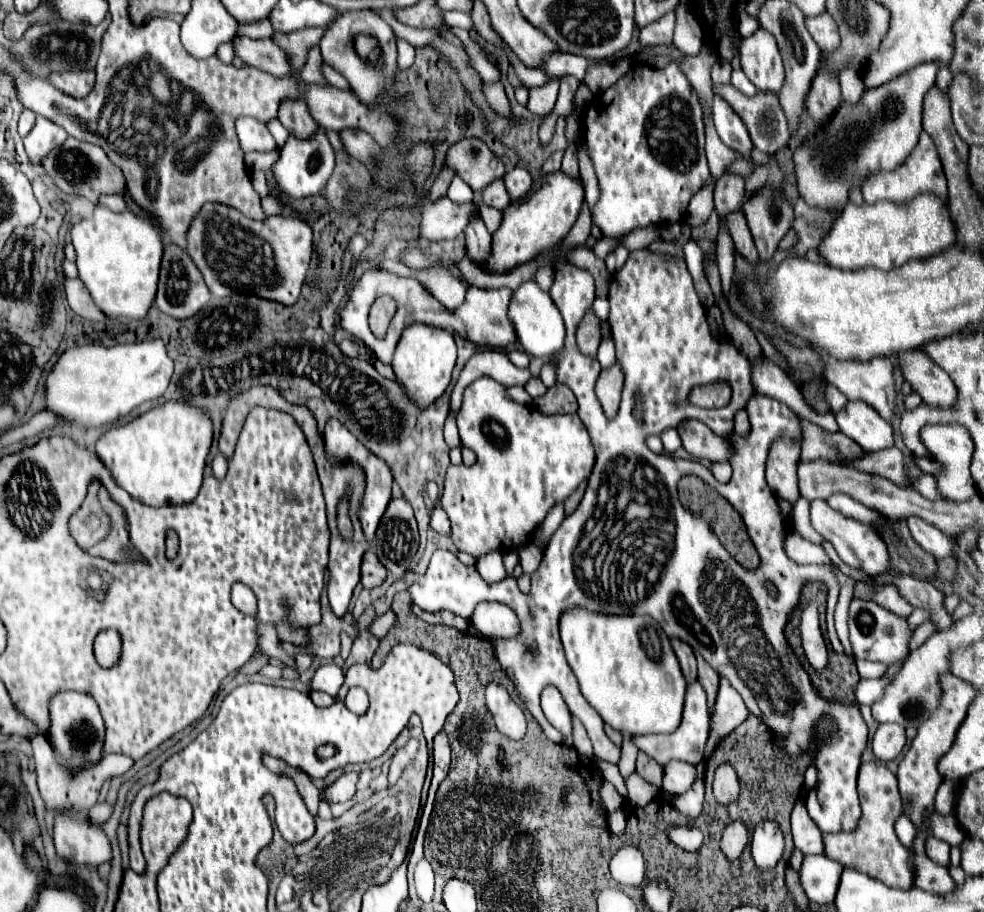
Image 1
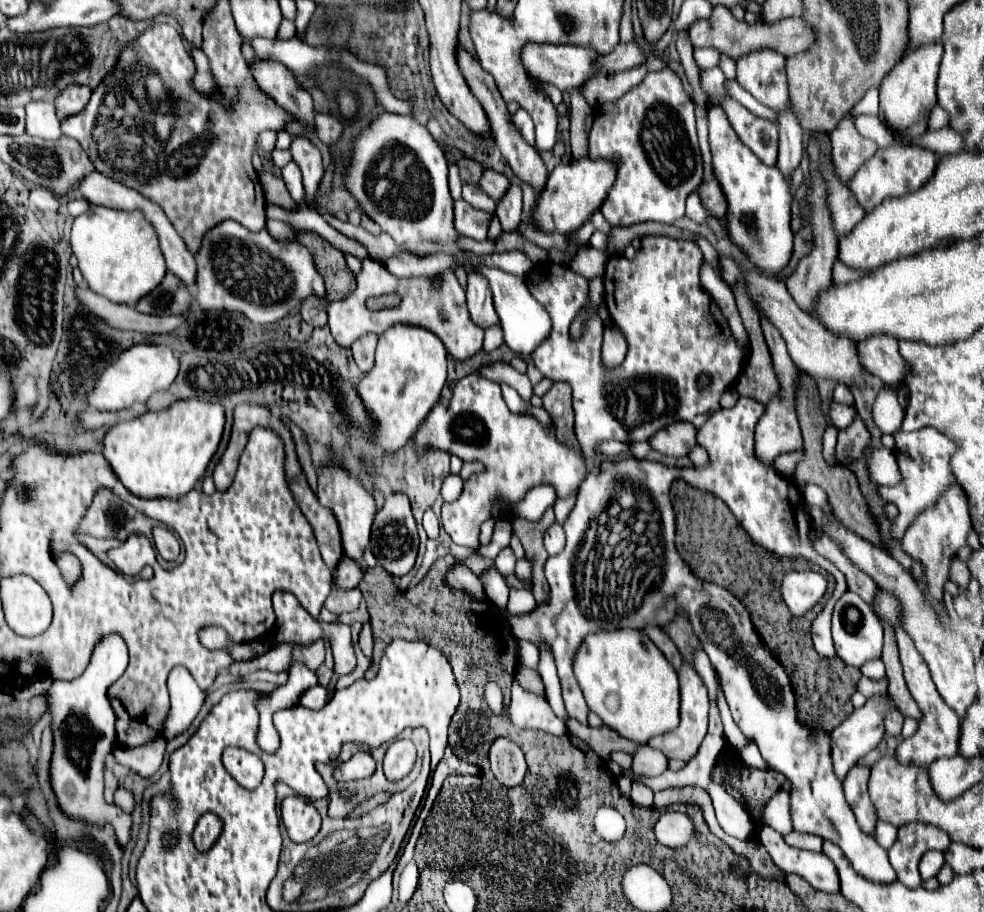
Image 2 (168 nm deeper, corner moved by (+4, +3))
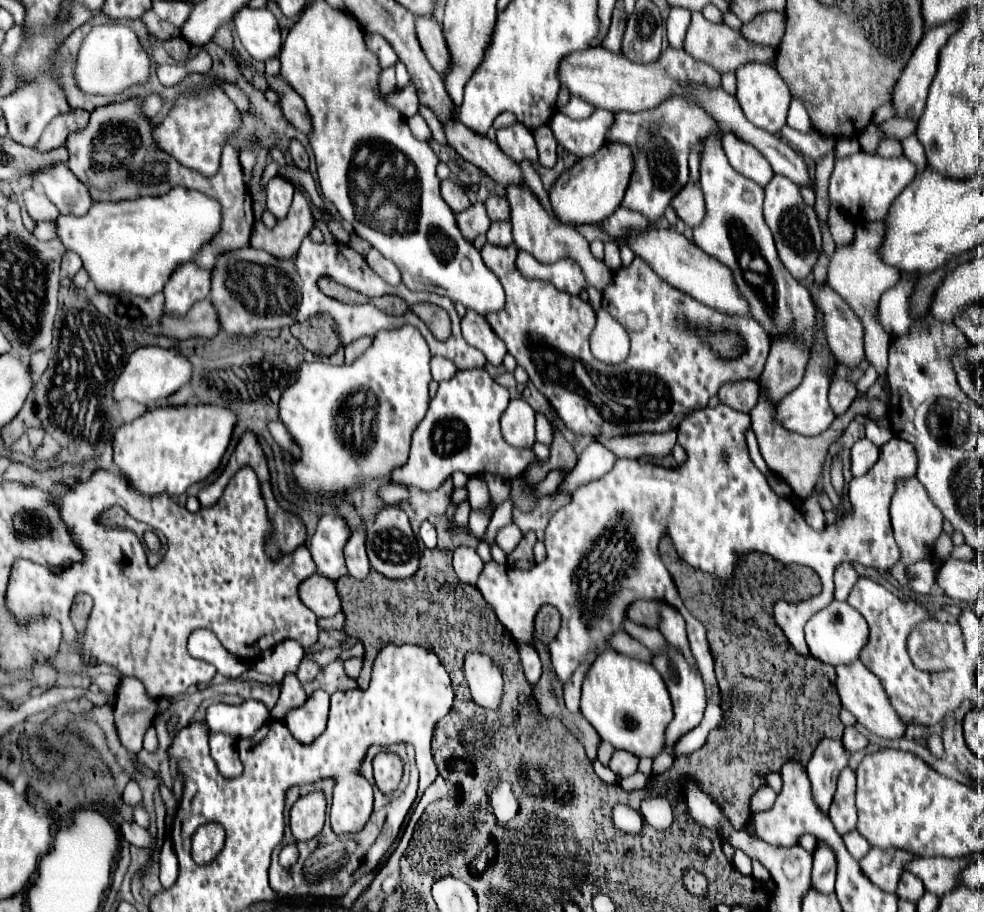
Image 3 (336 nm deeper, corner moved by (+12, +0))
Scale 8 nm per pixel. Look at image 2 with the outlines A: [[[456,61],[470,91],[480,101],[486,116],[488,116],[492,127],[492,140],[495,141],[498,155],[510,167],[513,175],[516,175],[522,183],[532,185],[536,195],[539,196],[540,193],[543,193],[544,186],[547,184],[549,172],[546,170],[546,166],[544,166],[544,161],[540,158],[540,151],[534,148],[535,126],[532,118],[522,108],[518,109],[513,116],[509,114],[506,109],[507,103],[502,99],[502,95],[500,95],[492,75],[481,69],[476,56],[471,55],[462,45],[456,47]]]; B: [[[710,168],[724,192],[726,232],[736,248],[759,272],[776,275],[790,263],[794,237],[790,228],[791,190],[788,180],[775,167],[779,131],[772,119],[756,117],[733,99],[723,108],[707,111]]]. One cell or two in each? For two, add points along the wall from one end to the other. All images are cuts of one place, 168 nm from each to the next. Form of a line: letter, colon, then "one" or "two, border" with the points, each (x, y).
A: two, border (512, 116), (511, 122), (516, 131), (526, 143), (533, 146)
B: two, border (723, 108), (727, 121), (738, 138), (765, 164), (774, 166)

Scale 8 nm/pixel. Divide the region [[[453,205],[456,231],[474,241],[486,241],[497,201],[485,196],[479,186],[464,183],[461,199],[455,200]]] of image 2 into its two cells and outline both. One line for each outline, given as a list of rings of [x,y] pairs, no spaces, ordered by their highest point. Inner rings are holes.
[[[470,183],[462,185],[461,198],[475,209],[487,210],[490,213],[493,213],[497,207],[497,201],[485,196],[484,191],[479,186],[470,185]]]
[[[462,198],[455,200],[453,205],[456,231],[461,236],[469,237],[474,241],[486,241],[493,213],[487,210],[475,209],[475,207],[466,203]]]

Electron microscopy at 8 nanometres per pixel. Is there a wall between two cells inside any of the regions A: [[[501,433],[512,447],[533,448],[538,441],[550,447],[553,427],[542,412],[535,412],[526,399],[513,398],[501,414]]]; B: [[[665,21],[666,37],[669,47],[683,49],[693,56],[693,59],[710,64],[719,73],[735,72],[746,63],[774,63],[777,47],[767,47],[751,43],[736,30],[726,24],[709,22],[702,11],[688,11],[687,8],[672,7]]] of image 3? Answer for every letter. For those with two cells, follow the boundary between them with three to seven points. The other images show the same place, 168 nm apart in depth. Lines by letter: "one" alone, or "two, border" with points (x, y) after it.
A: two, border (535, 412), (534, 435), (537, 440)
B: two, border (691, 13), (690, 21), (685, 31), (683, 48)

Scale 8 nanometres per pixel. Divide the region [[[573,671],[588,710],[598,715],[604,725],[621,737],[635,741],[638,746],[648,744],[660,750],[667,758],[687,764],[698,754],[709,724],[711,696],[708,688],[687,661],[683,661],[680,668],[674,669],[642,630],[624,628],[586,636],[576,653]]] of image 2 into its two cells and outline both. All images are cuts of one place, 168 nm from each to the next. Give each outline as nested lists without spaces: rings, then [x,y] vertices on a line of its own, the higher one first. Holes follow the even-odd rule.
[[[624,628],[586,636],[576,653],[573,671],[588,710],[621,737],[640,746],[678,727],[680,692],[677,669],[642,630]]]
[[[683,661],[680,668],[677,669],[679,677],[680,692],[680,722],[675,730],[669,731],[662,735],[657,735],[650,740],[648,745],[653,749],[660,750],[669,759],[680,760],[684,763],[692,762],[693,757],[698,754],[699,747],[707,733],[709,724],[709,709],[711,708],[711,696],[708,688],[704,684],[693,665]]]

